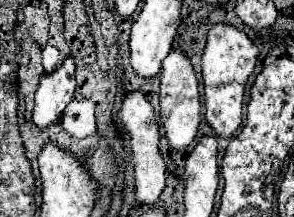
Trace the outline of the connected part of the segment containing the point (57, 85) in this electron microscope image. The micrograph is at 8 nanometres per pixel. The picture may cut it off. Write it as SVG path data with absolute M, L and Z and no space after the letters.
M71 56L65 58L57 70L43 74L33 108L33 120L39 128L45 128L61 118L65 106L73 100L75 86L75 60Z

